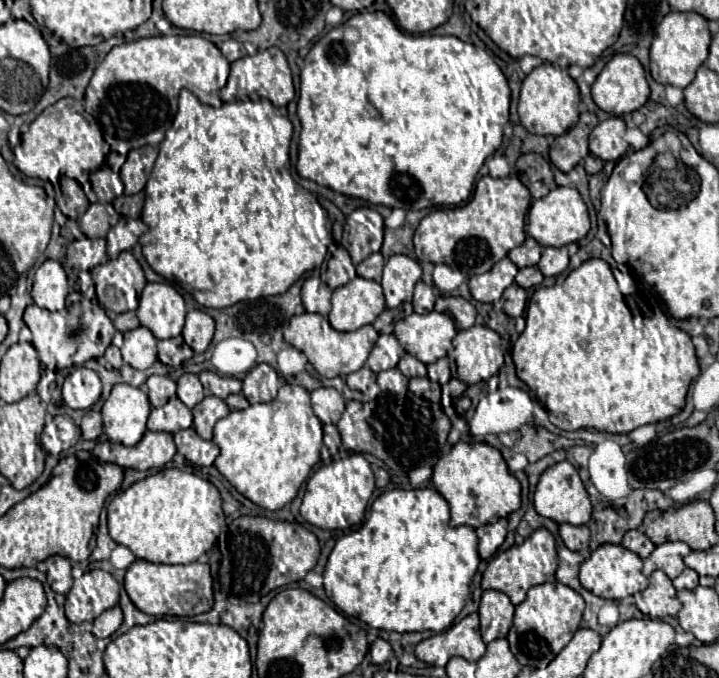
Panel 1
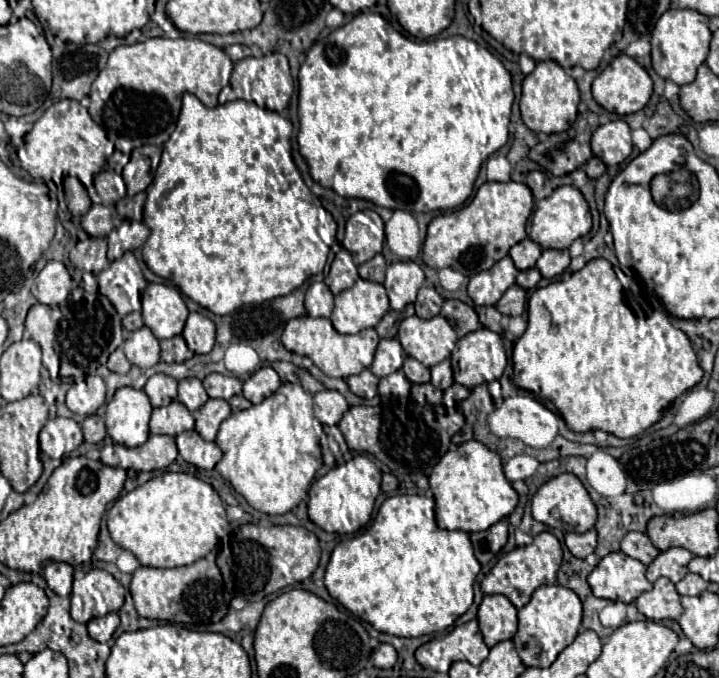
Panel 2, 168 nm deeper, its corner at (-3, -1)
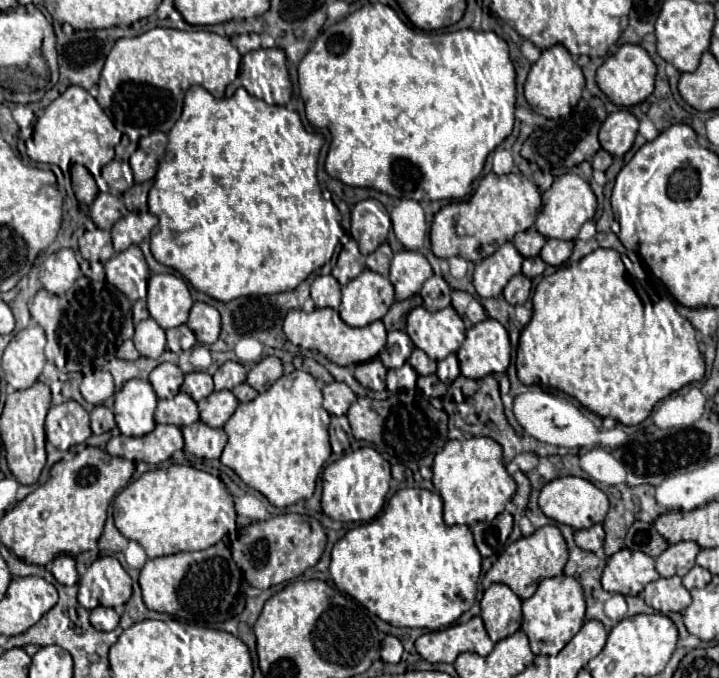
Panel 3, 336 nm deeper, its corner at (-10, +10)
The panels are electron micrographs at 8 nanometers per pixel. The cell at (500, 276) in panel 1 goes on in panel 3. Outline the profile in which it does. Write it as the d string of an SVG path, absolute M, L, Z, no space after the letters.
M512 243L502 245L492 257L476 265L476 293L480 297L498 297L506 283L520 273L524 257Z

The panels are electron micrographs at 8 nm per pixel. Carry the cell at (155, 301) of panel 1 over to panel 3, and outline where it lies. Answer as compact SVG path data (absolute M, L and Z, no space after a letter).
M164 273L148 279L148 311L162 329L174 329L188 321L192 297L184 279Z

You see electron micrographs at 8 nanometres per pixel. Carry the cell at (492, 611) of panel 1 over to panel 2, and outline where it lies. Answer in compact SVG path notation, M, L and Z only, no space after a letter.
M489 594L489 596L485 596L483 602L481 602L479 630L481 630L483 640L485 640L485 644L489 648L493 648L495 644L499 644L503 640L513 640L513 636L517 632L517 608L503 594Z

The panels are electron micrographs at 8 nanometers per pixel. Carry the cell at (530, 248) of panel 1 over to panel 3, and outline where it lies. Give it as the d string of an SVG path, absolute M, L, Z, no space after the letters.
M530 227L528 231L524 233L518 233L514 239L512 239L514 247L520 251L522 257L536 257L540 253L540 249L544 247L546 243L546 237L540 235L536 231L536 227Z

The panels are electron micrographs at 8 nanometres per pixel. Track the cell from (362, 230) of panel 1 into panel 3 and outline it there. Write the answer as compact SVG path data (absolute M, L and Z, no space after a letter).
M376 199L356 203L352 209L352 239L358 243L360 253L368 255L386 241L390 231L390 215Z

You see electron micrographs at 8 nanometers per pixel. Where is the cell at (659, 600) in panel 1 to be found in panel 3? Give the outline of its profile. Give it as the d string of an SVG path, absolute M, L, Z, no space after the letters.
M678 575L674 577L660 577L658 581L652 581L644 589L644 601L654 607L654 611L670 613L670 611L684 611L692 597L688 589L682 585L682 579Z

